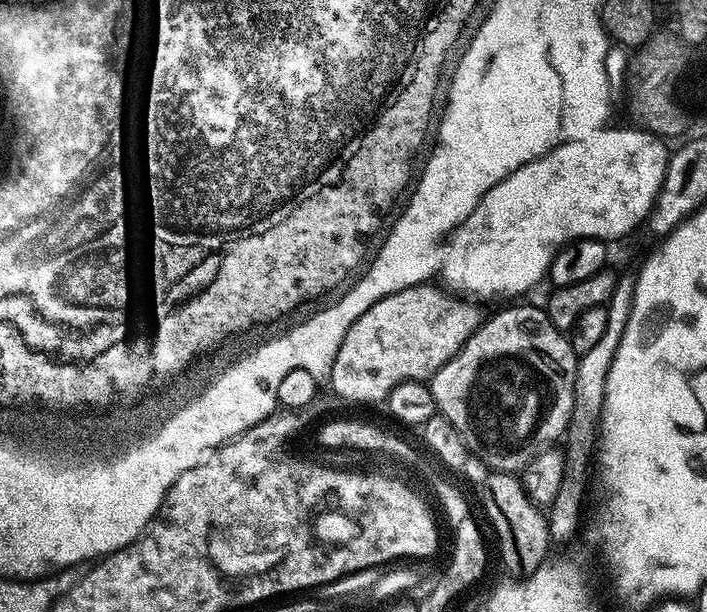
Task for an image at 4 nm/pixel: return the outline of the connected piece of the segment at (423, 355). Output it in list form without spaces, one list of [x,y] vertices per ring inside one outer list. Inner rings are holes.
[[[432,282],[412,285],[382,297],[350,326],[330,377],[333,390],[342,399],[352,404],[387,401],[394,386],[407,380],[431,381],[435,372],[460,353],[465,342],[480,328],[482,315],[474,305],[434,285]]]

